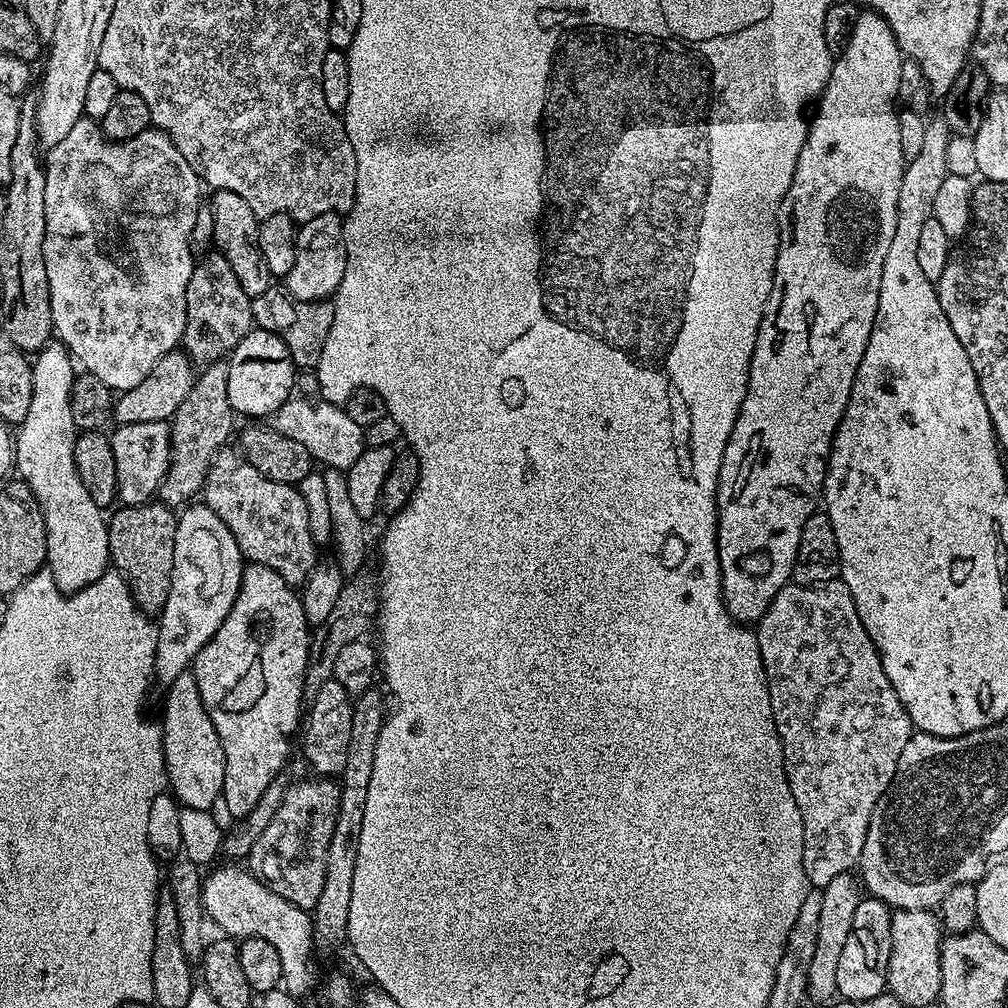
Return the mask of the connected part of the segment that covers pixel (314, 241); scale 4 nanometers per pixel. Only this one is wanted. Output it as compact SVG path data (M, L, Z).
M335 212L320 214L318 218L303 221L296 230L294 267L286 277L286 287L295 300L327 300L335 297L338 286L346 274L346 242L344 241L344 221Z

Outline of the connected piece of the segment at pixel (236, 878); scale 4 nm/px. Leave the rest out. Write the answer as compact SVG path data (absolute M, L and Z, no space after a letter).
M225 863L225 868L218 868L203 879L202 883L202 905L211 919L224 931L225 937L243 938L253 936L254 938L266 938L274 950L278 950L278 958L282 958L282 984L287 992L294 997L303 998L316 984L316 968L312 965L314 949L312 947L312 918L305 909L286 902L274 890L269 888L264 881L252 875L247 867L237 866L235 863Z

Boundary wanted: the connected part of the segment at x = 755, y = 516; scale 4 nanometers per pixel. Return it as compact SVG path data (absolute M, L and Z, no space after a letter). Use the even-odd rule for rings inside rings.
M861 11L856 17L856 25L847 44L844 45L843 52L835 57L828 84L818 97L818 103L815 105L816 120L814 116L809 123L806 142L802 146L802 152L798 154L790 190L780 204L778 213L780 245L776 248L776 269L772 289L764 307L762 322L758 326L758 338L754 342L746 398L734 422L734 430L726 442L716 487L716 545L724 595L723 604L728 607L732 619L737 622L759 622L766 614L770 602L774 602L778 590L786 587L792 579L798 542L802 538L802 526L806 526L806 518L813 516L821 503L824 475L828 472L828 455L832 452L831 441L836 436L846 406L850 402L850 390L854 386L856 371L862 362L862 354L866 354L866 342L870 338L874 318L878 314L878 290L882 286L882 266L886 262L886 249L890 247L890 241L894 238L894 222L898 218L898 190L902 186L902 174L906 163L898 135L898 103L896 104L900 96L898 82L904 59L888 23L877 12Z

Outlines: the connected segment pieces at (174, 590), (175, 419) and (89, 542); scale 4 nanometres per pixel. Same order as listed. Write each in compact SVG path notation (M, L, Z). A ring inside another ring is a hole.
M193 503L177 515L174 530L174 574L170 578L170 598L166 598L166 606L158 613L156 624L158 646L154 658L154 670L155 679L159 683L161 680L161 685L169 685L180 674L189 671L202 646L206 646L206 642L210 642L210 638L218 634L218 626L222 626L226 614L230 614L230 606L234 606L234 598L238 598L245 563L234 534L230 534L226 522L222 522L222 518L218 518L218 514L214 514L214 510L210 510L207 504Z
M217 361L203 369L190 386L190 394L178 406L170 421L172 430L172 461L164 481L160 483L159 503L176 510L201 495L204 480L212 466L212 459L229 443L235 413L229 404L229 372L225 361ZM196 496L196 497L195 497ZM188 500L188 501L187 501ZM180 504L180 505L179 505Z
M52 342L48 347L35 353L31 365L33 394L25 420L19 423L18 431L14 436L14 468L19 479L28 484L30 490L36 495L36 501L40 504L40 513L44 515L48 551L46 571L52 575L54 586L58 586L60 592L71 594L98 582L98 578L102 578L102 574L109 571L108 521L105 513L100 513L103 512L101 505L96 504L94 498L90 498L90 490L82 486L82 478L78 478L78 470L74 466L74 446L78 435L74 414L70 412L74 361L63 344Z

